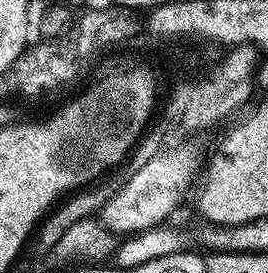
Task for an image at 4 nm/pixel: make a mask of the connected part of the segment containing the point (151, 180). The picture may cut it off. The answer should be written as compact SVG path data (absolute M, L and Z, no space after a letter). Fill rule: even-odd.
M162 151L156 159L149 160L136 175L132 175L101 207L101 224L115 235L129 235L169 222L174 208L192 187L190 165L180 154L182 153L178 151Z

